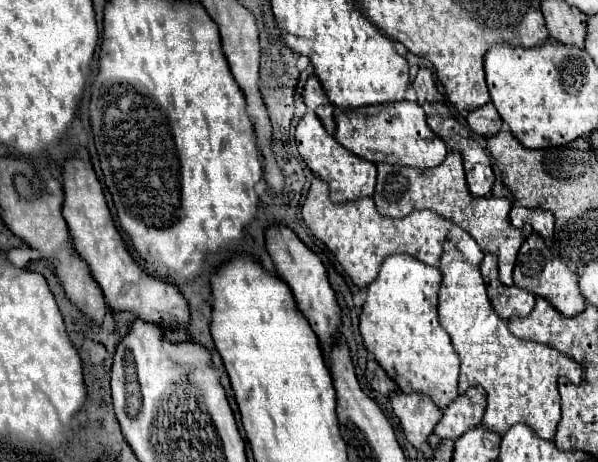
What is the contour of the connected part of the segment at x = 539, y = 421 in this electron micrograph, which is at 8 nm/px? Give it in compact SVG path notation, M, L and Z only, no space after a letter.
M448 240L440 258L440 272L442 272L442 286L440 286L440 298L438 298L438 318L440 326L448 332L452 346L456 354L460 356L460 390L466 390L470 386L482 386L488 394L488 406L484 412L484 426L504 434L512 424L524 422L534 432L544 438L552 440L556 434L556 426L560 422L560 394L558 394L558 378L566 376L568 380L582 380L582 366L574 362L572 358L566 358L560 350L552 350L546 344L520 340L514 334L510 334L508 324L504 318L500 318L486 294L486 284L480 274L478 266L472 266L464 260L462 252Z

